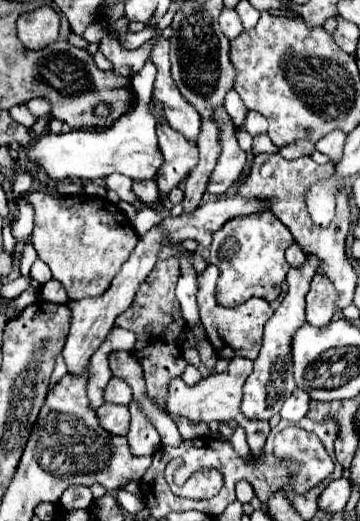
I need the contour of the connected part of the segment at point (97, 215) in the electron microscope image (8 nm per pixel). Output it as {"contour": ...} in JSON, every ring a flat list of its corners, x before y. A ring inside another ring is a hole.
{"contour":[[30,191,22,199,34,209,32,245,50,267,52,279,66,289,68,299,78,301,104,295,138,243,138,235,126,215,106,197,90,197,86,193,68,197]]}

